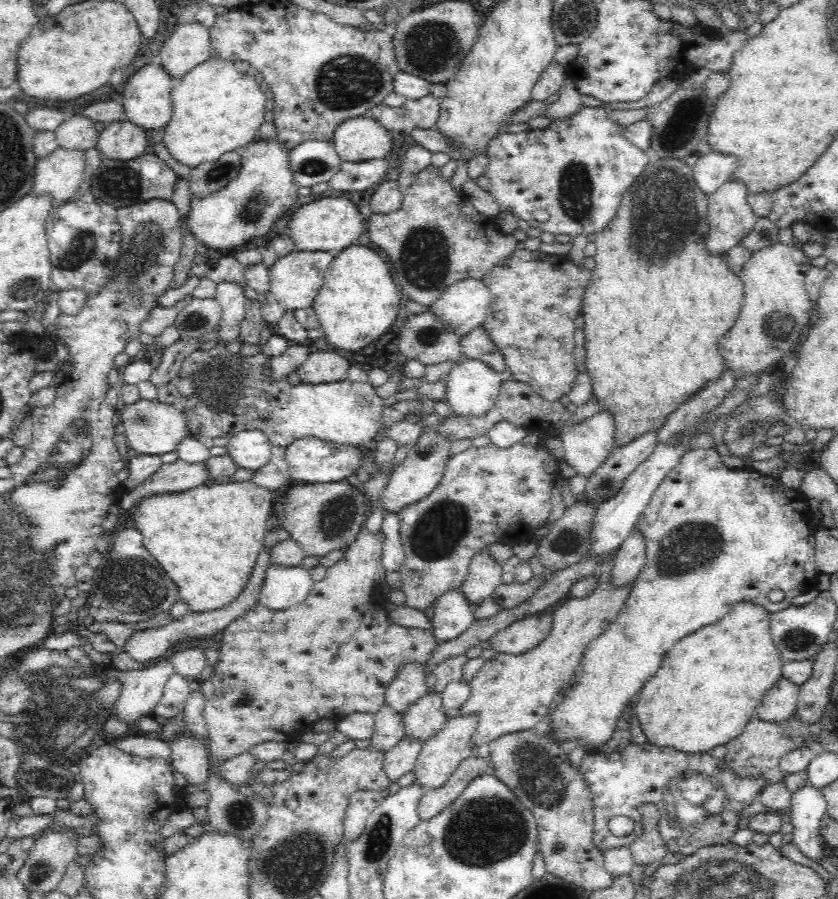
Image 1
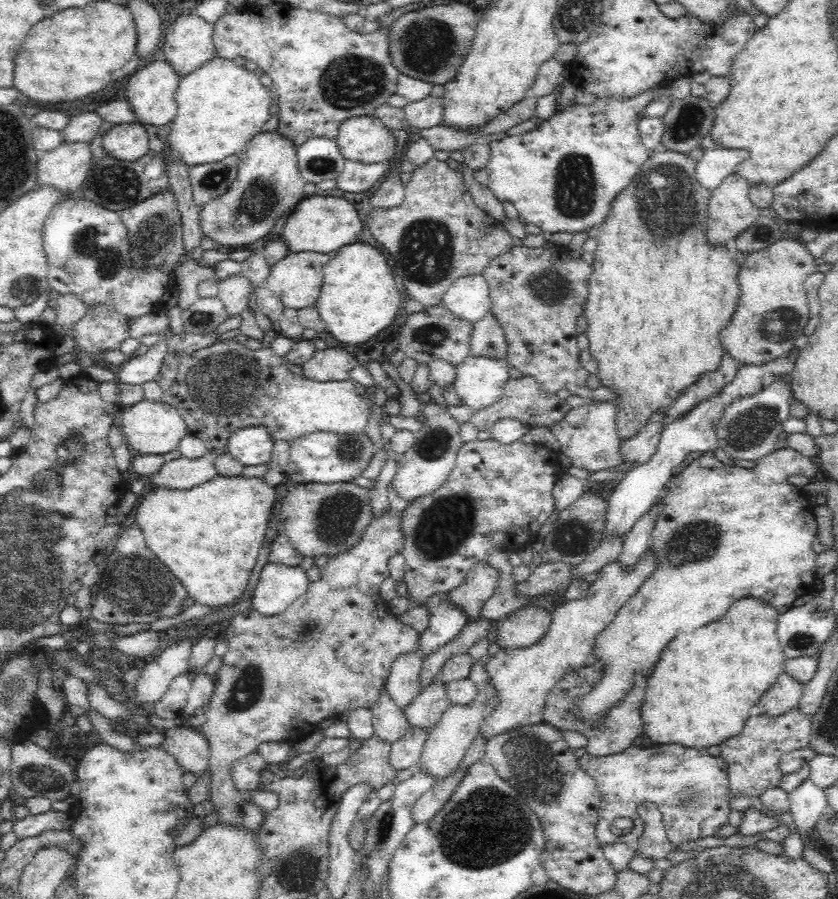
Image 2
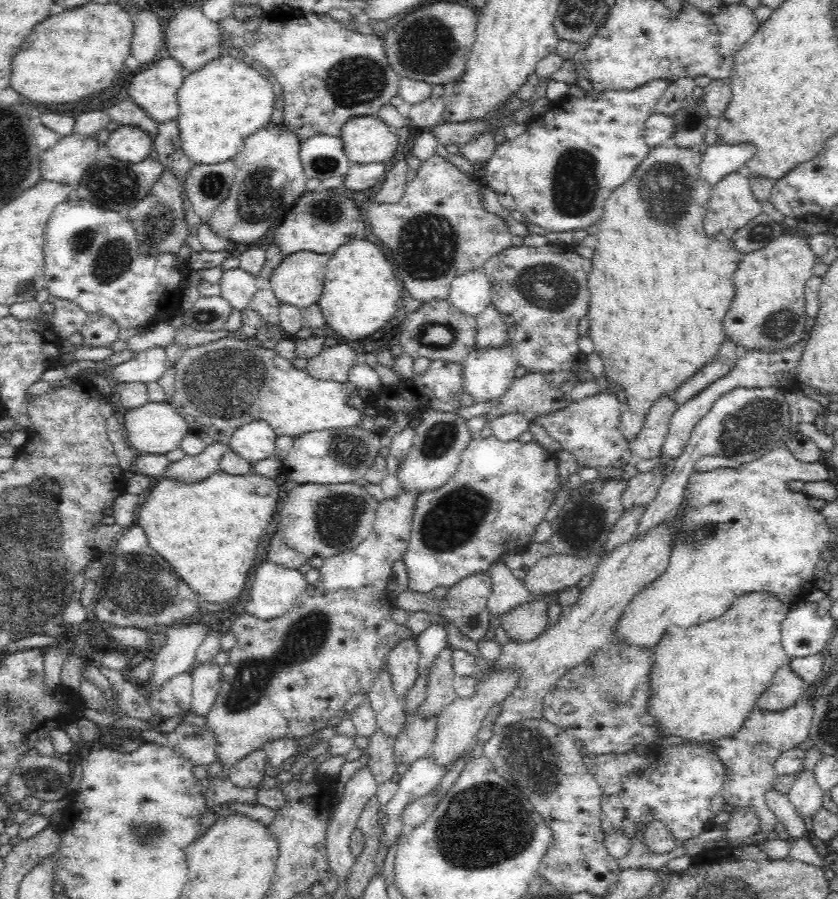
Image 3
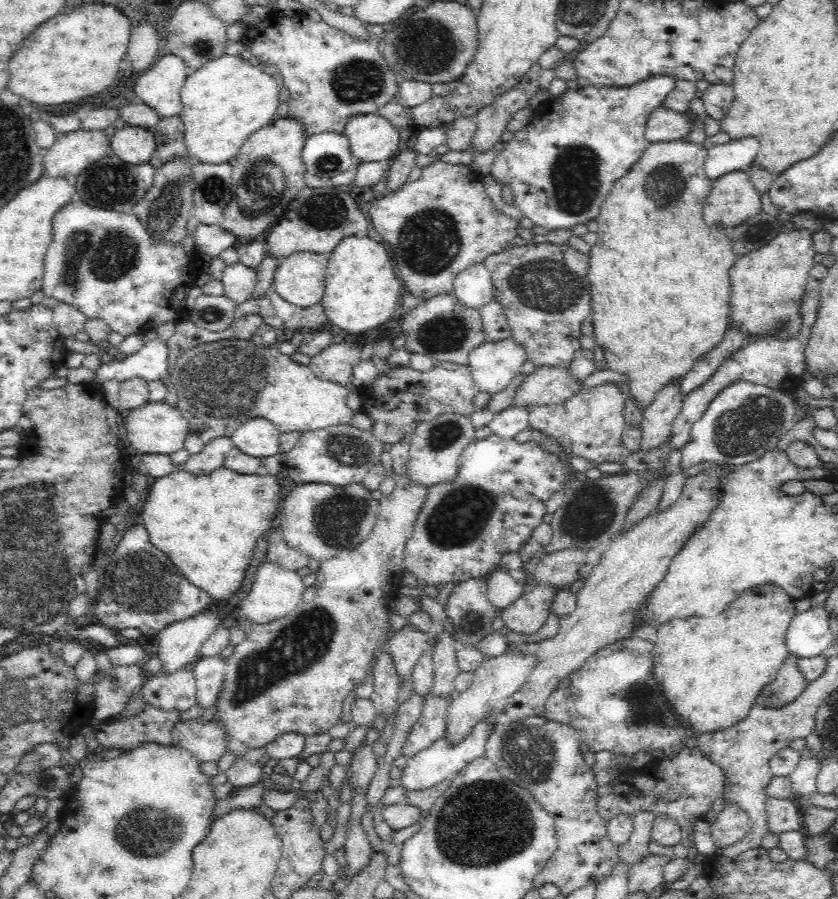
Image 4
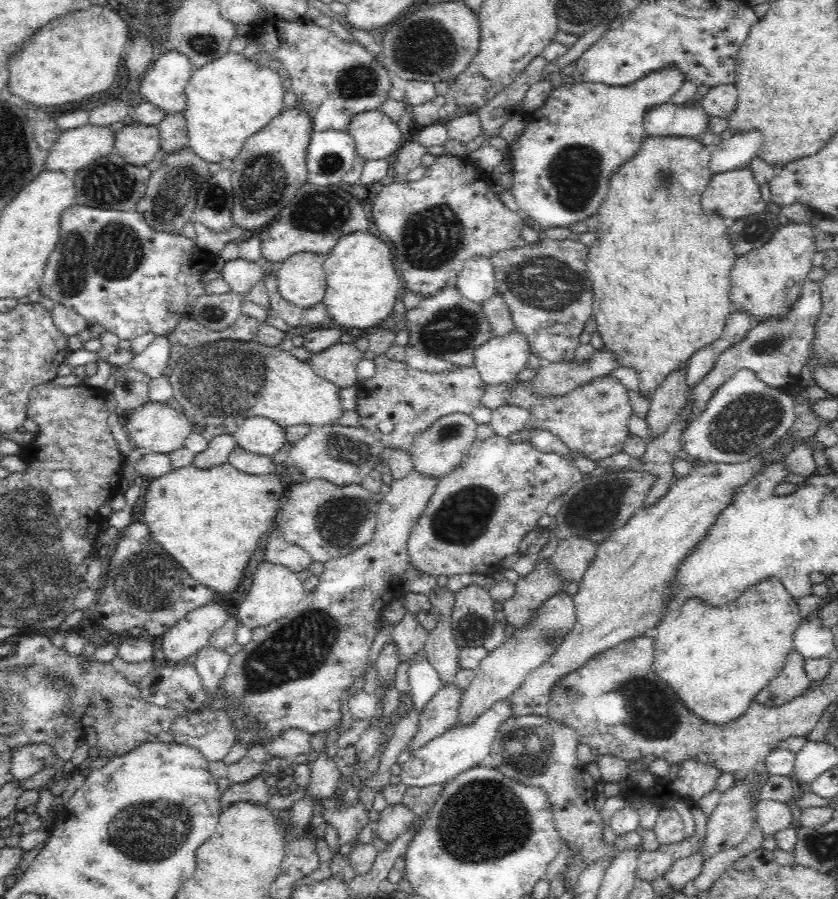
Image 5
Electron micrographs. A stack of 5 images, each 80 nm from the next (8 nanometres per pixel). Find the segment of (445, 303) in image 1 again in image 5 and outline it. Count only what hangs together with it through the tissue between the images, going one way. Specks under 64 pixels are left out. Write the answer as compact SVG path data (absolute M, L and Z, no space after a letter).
M476 254L466 258L456 279L462 296L472 302L483 303L497 292L492 261L485 256Z

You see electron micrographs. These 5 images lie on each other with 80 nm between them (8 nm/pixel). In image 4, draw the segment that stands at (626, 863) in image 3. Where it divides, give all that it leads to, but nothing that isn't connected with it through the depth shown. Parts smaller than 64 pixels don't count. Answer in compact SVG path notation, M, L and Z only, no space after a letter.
M646 810L639 811L634 816L634 830L628 840L619 847L618 856L620 860L633 865L650 854L647 850L647 842L651 836L651 828L654 825L655 818L652 812L646 812Z

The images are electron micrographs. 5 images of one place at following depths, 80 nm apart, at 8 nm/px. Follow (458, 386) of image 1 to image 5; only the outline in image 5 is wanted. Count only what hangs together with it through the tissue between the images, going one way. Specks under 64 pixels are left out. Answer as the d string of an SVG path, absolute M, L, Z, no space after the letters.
M512 330L493 337L474 351L475 369L485 386L515 380L530 355L526 334Z

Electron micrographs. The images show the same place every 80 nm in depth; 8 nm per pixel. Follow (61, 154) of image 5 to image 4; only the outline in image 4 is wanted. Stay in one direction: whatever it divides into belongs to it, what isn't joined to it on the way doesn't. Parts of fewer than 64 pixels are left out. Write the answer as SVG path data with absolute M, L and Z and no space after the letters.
M80 128L58 136L56 143L46 150L44 172L74 182L84 168L111 152L111 137L104 130Z

